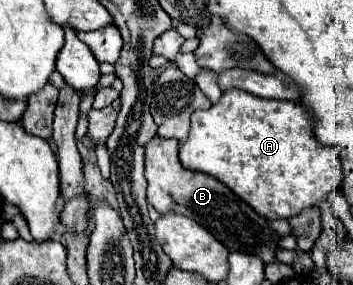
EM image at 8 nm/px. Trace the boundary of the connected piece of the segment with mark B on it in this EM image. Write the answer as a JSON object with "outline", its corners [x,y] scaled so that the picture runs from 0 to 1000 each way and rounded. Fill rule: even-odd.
{"outline":[[[436,477],[408,519],[414,632],[419,632],[419,709],[453,744],[499,744],[555,772],[589,814],[601,814],[652,884],[714,884],[731,891],[754,926],[782,912],[788,821],[759,793],[754,765],[725,751],[686,695],[674,695],[652,660],[618,639],[606,618],[578,604],[533,596],[504,554],[504,491]]]}

